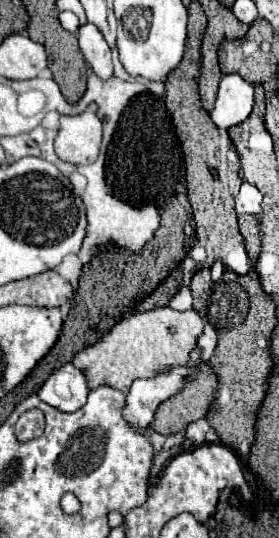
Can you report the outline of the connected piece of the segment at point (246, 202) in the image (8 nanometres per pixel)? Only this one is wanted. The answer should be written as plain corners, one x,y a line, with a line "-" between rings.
243,182
239,194
235,196
235,212
237,214
253,214
259,218
261,216
261,200
263,200
263,194
255,186

